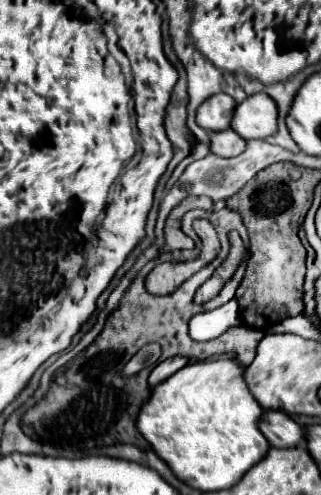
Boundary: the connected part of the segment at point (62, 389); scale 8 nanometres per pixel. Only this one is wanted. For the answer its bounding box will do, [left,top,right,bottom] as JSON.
[20,209,264,451]

